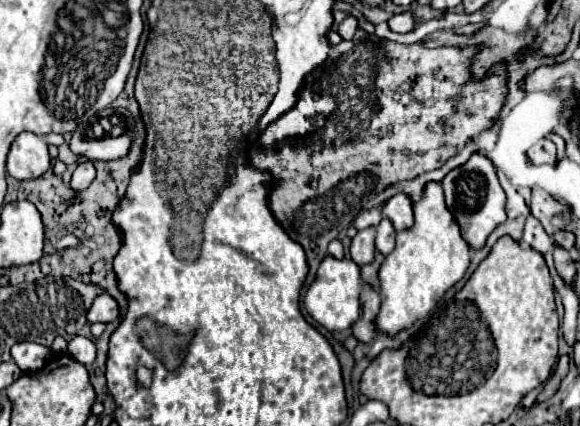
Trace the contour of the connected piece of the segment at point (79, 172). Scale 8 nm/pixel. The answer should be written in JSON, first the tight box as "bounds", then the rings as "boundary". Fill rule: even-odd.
{"bounds":[70,162,96,190],"boundary":[[[84,162],[84,164],[78,164],[78,168],[74,170],[72,174],[72,180],[70,180],[70,186],[74,190],[84,190],[90,186],[90,182],[94,180],[96,176],[96,168],[92,162]]]}

